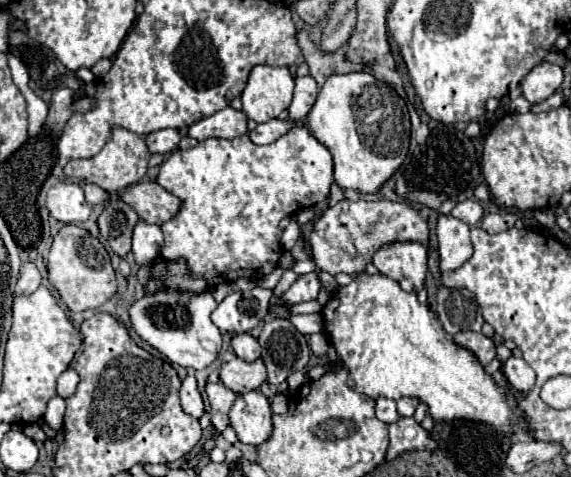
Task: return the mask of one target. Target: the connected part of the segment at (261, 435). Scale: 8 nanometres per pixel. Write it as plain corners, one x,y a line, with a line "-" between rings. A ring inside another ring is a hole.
249,391
239,395
231,407
229,419
241,443
259,447
265,443
273,431
271,407
261,391

